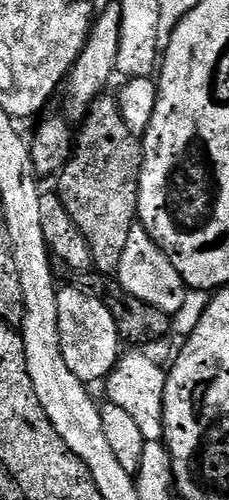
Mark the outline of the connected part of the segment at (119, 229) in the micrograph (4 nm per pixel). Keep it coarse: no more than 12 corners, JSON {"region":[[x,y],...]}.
{"region":[[95,98],[55,192],[113,275],[139,221],[143,141]]}

